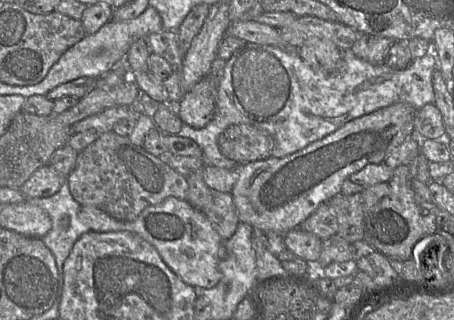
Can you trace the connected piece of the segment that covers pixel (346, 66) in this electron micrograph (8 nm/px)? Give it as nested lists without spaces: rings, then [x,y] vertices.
[[[246,43],[225,61],[218,85],[215,112],[205,127],[196,129],[184,123],[173,106],[155,101],[145,92],[141,92],[138,99],[130,106],[136,108],[136,114],[148,116],[155,124],[155,128],[163,134],[193,140],[201,148],[206,165],[228,170],[235,169],[238,164],[222,155],[218,146],[218,137],[230,125],[249,124],[266,132],[274,139],[271,156],[283,158],[333,133],[349,121],[389,105],[405,103],[418,110],[426,104],[432,104],[434,102],[432,76],[436,68],[437,59],[432,52],[412,60],[409,66],[403,70],[395,70],[383,63],[366,62],[349,50],[342,53],[342,61],[336,73],[326,75],[313,70],[294,50],[279,46]]]

